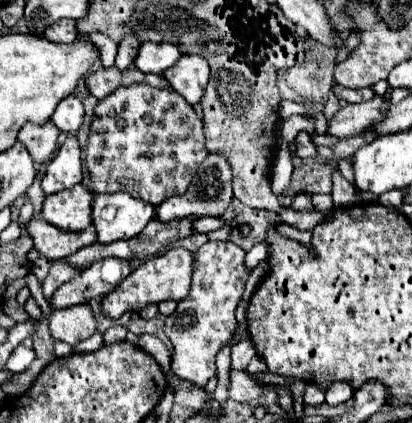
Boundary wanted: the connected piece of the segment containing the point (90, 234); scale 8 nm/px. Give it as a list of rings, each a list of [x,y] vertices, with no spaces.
[[[32,218],[24,226],[24,232],[34,240],[34,248],[48,260],[66,258],[76,250],[96,242],[94,226],[82,232],[62,232],[60,228],[54,228],[46,220],[38,220],[38,218]]]

